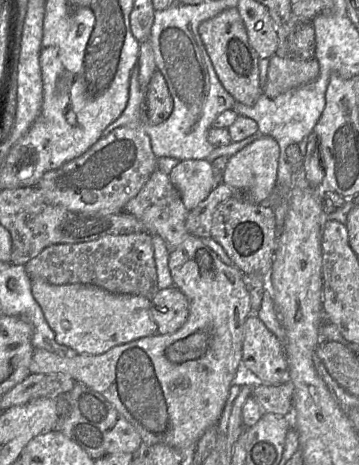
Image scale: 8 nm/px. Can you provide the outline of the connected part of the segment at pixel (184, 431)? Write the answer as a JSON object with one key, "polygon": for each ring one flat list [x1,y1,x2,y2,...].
{"polygon":[[188,234,169,254,168,267,177,287,187,298,189,315,184,325,171,334,154,334,121,344,98,355,63,357,35,349,29,365,32,374,62,373,105,397,131,423,142,442,165,444,177,449,195,447,210,427,218,423,229,391,242,362,244,323,253,314,250,295,242,273,226,265,199,237]]}

